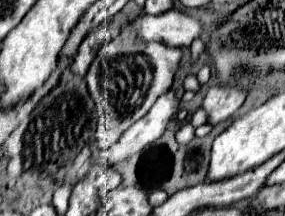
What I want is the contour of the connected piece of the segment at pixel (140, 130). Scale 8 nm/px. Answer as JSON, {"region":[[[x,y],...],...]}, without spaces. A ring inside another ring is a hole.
{"region":[[[168,91],[166,95],[162,95],[152,109],[148,111],[148,115],[144,115],[144,119],[136,121],[122,137],[116,145],[110,147],[110,157],[108,163],[114,165],[118,161],[128,159],[132,153],[136,153],[138,149],[142,149],[144,145],[156,141],[164,129],[168,127],[168,123],[172,121],[174,113],[178,109],[178,103],[172,95],[172,91]]]}

